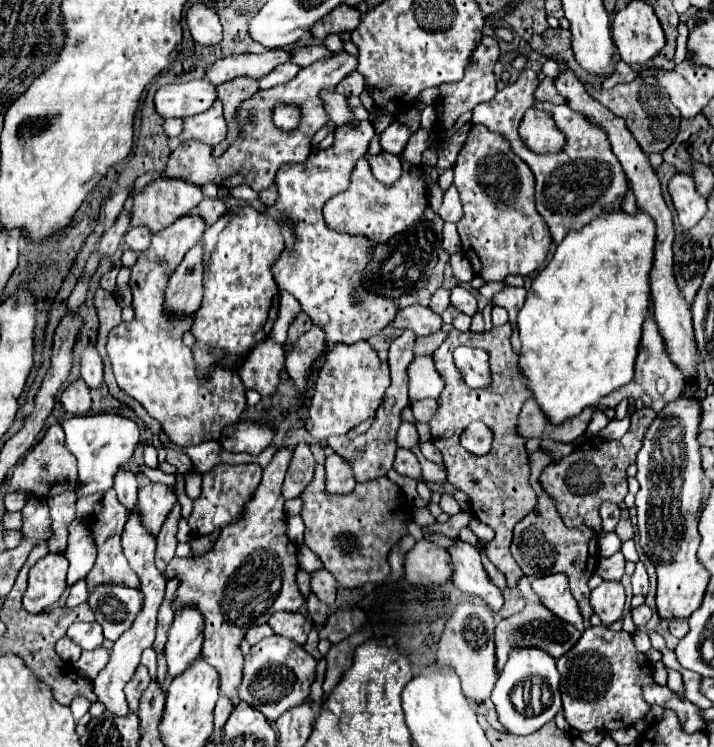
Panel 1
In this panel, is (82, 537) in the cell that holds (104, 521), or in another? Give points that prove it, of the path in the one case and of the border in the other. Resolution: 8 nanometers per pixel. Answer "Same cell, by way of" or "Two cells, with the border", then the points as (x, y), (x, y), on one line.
Two cells, with the border (84, 577), (84, 575), (87, 575), (92, 570), (98, 554), (92, 530), (87, 522)

